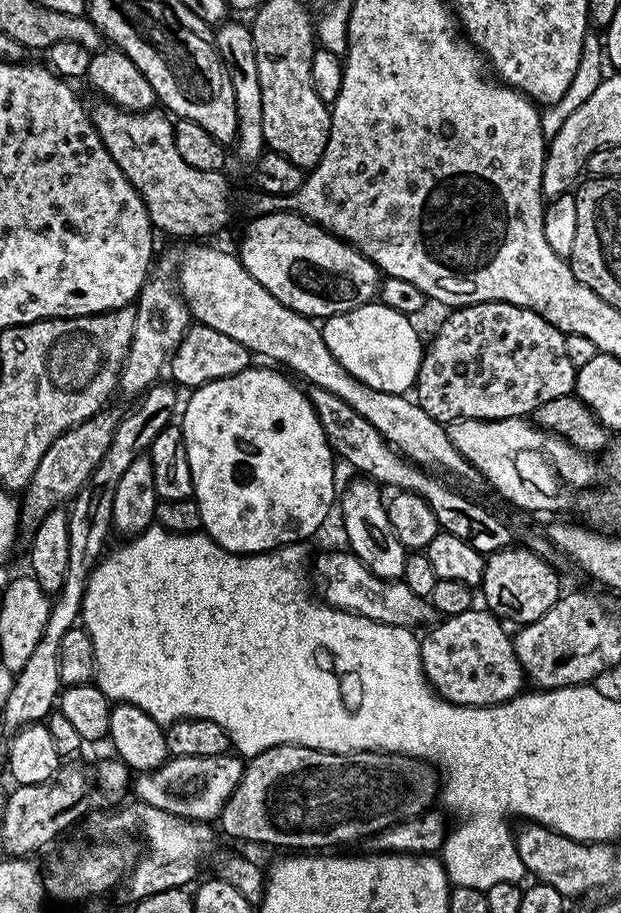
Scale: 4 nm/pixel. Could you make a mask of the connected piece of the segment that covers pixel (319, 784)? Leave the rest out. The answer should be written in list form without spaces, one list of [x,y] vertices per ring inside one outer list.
[[[283,744],[274,746],[262,754],[251,757],[245,763],[244,773],[226,806],[220,811],[218,817],[218,828],[221,833],[233,836],[236,840],[249,840],[252,844],[273,844],[280,850],[332,850],[335,844],[352,844],[355,840],[363,841],[365,838],[374,835],[376,832],[386,830],[403,820],[409,820],[420,816],[423,812],[433,807],[432,799],[438,796],[438,772],[433,765],[416,759],[415,756],[406,756],[398,752],[319,752],[313,748],[303,748],[297,744]]]

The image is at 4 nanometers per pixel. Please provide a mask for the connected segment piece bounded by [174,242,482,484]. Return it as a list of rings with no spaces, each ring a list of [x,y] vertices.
[[[208,242],[192,243],[196,244],[190,245],[181,254],[180,269],[174,272],[174,279],[178,285],[180,296],[188,308],[188,315],[195,323],[210,326],[210,330],[219,330],[221,334],[234,338],[234,342],[242,342],[242,346],[246,346],[249,352],[257,357],[265,356],[268,359],[265,361],[276,366],[283,366],[289,373],[297,372],[297,374],[292,374],[299,377],[301,381],[309,380],[312,388],[330,390],[330,394],[338,394],[338,398],[342,398],[342,402],[346,402],[346,406],[350,406],[350,410],[358,410],[358,414],[362,414],[362,418],[366,418],[366,422],[370,422],[370,426],[374,426],[374,430],[378,430],[378,434],[382,434],[401,456],[413,463],[425,466],[430,470],[435,469],[434,466],[437,464],[438,467],[453,472],[458,479],[465,480],[468,484],[481,483],[480,472],[461,454],[458,446],[454,446],[447,427],[439,424],[434,418],[430,418],[430,414],[426,414],[426,410],[422,410],[422,406],[417,404],[415,399],[398,392],[374,390],[370,386],[366,386],[366,382],[354,378],[354,374],[350,374],[350,370],[346,370],[346,366],[342,366],[342,362],[338,362],[338,358],[334,358],[334,354],[330,354],[324,341],[321,325],[313,317],[298,314],[294,310],[290,310],[290,306],[278,302],[278,298],[274,298],[274,294],[270,294],[270,290],[266,290],[266,286],[262,286],[262,282],[258,282],[258,278],[250,275],[246,266],[242,266],[239,255],[232,253],[231,256],[230,253],[223,252],[220,248],[211,248]]]

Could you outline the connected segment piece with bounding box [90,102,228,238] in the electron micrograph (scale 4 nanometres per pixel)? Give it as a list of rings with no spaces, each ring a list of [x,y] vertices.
[[[107,102],[91,105],[92,124],[100,135],[101,142],[106,146],[110,158],[126,174],[134,190],[142,198],[148,216],[152,220],[153,229],[169,232],[172,236],[192,236],[208,238],[211,232],[220,232],[228,224],[228,184],[219,172],[194,170],[178,154],[178,146],[174,146],[174,124],[163,111],[149,110],[147,112],[128,112],[124,108]]]

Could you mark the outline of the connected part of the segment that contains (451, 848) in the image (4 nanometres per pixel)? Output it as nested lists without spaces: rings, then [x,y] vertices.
[[[467,817],[460,822],[460,826],[447,833],[440,851],[441,863],[449,877],[452,877],[452,868],[464,876],[464,880],[458,880],[454,886],[470,886],[471,889],[487,891],[498,882],[519,883],[525,877],[524,860],[517,852],[511,827],[508,828],[505,823],[507,821],[502,818]]]

